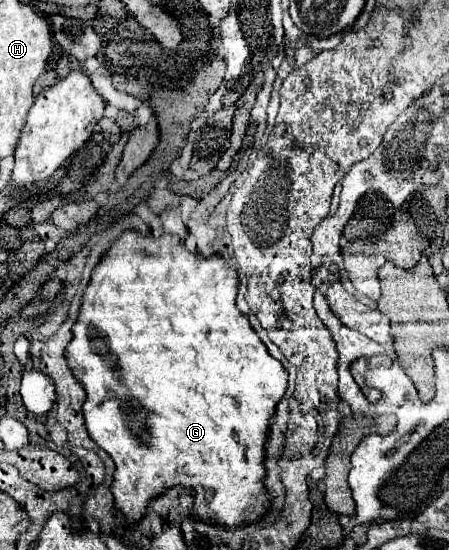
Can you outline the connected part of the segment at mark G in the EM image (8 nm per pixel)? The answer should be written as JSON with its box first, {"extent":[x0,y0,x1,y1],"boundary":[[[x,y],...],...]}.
{"extent":[66,232,288,530],"boundary":[[[126,232],[122,238],[118,238],[112,244],[112,248],[104,254],[104,258],[98,262],[98,266],[92,272],[92,280],[82,298],[78,322],[72,328],[74,338],[66,348],[66,358],[74,376],[84,384],[88,394],[84,402],[84,418],[86,418],[88,434],[102,450],[106,450],[112,456],[116,464],[114,482],[112,482],[114,504],[128,518],[128,522],[132,522],[132,530],[146,516],[148,502],[168,494],[176,486],[192,492],[194,496],[192,516],[196,520],[204,520],[216,526],[222,524],[222,526],[234,528],[234,526],[258,522],[270,510],[272,496],[268,494],[264,486],[266,440],[268,440],[270,424],[276,414],[276,404],[282,400],[288,386],[288,372],[274,356],[268,354],[266,346],[262,344],[258,334],[252,330],[248,318],[236,308],[236,294],[238,294],[238,274],[234,268],[226,264],[224,258],[220,256],[202,258],[200,254],[190,254],[184,242],[178,236],[170,236],[170,234],[154,240],[152,236],[142,236],[138,232]]]}

